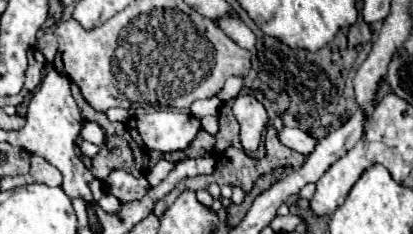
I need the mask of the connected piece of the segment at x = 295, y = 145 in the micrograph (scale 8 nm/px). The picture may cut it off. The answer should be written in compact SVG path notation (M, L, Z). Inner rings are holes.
M284 127L282 131L278 131L278 139L286 147L290 147L290 149L302 153L302 155L310 155L314 151L314 147L316 147L316 139L310 137L308 133L304 133L302 129L296 129L296 127L294 129Z

